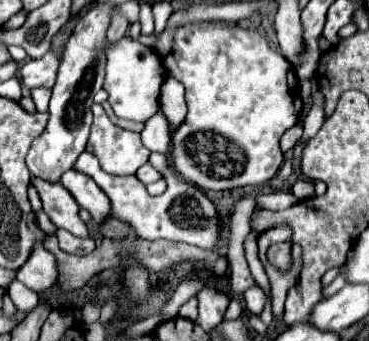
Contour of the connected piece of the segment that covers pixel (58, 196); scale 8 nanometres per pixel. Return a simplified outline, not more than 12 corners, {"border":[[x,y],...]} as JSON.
{"border":[[32,177],[44,213],[58,229],[88,237],[78,203],[60,183]]}

